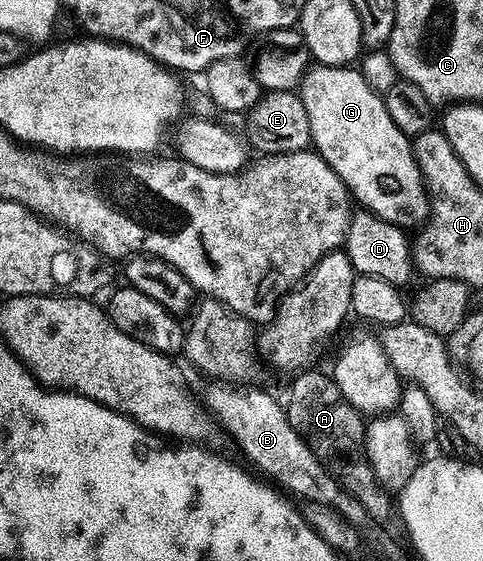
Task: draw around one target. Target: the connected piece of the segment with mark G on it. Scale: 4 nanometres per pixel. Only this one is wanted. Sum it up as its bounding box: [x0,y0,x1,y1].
[300,65,430,228]

